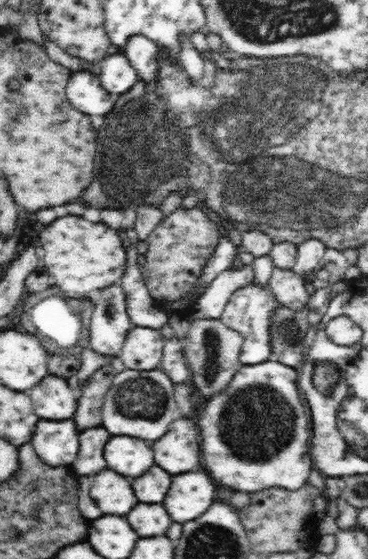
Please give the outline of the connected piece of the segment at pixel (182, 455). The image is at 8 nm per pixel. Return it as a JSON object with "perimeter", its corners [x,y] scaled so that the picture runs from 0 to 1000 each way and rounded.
{"perimeter":[[[522,748],[467,755],[457,776],[418,791],[418,823],[462,848],[522,844],[543,837],[543,773]]]}

